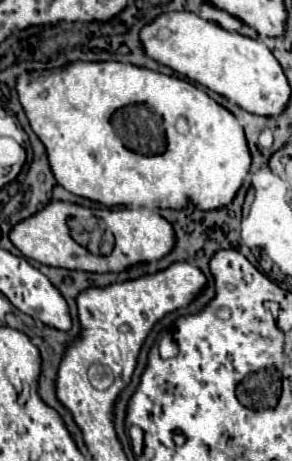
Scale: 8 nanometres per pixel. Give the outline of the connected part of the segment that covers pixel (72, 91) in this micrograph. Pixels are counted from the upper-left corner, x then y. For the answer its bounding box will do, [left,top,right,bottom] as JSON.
[16,60,250,210]

